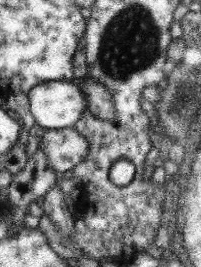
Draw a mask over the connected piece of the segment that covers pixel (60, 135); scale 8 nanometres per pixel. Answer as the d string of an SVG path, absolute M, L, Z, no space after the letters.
M72 127L44 130L38 147L47 157L49 171L57 176L85 160L89 150L85 137L81 137Z

